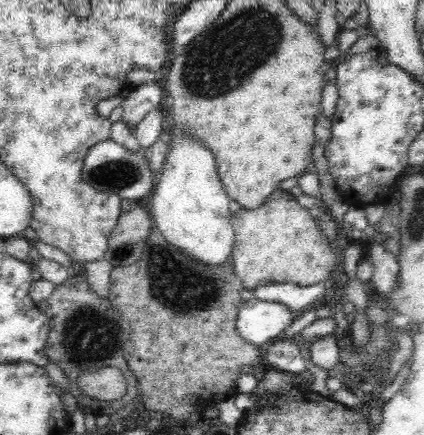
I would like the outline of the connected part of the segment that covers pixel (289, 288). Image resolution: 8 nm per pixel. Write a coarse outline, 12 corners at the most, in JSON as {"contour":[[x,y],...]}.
{"contour":[[273,283],[257,286],[257,300],[285,304],[295,316],[312,309],[327,289]]}

